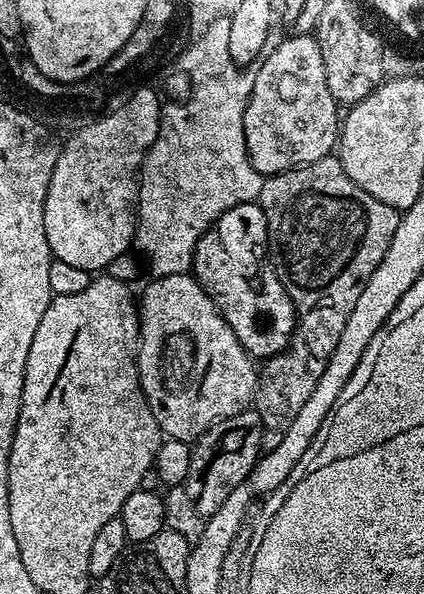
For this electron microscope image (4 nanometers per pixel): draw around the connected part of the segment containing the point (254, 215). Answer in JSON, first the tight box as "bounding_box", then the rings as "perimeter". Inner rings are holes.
{"bounding_box":[192,203,296,358],"perimeter":[[[259,203],[239,204],[226,210],[226,214],[219,216],[215,225],[205,232],[196,244],[196,253],[192,259],[192,272],[197,282],[216,303],[216,309],[224,315],[230,330],[234,330],[238,342],[253,358],[277,356],[292,341],[292,332],[296,329],[296,307],[280,281],[279,271],[275,267],[272,269],[268,261],[268,248],[270,252],[268,223]]]}

